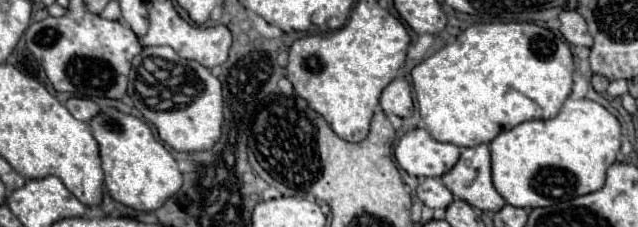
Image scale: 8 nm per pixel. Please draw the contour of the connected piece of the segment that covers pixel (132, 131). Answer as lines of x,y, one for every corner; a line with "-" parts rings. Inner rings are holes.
110,108
94,116
90,128
100,144
104,182
114,200
134,210
158,210
174,192
178,192
178,188
182,188
178,162
162,142
156,142
146,122

